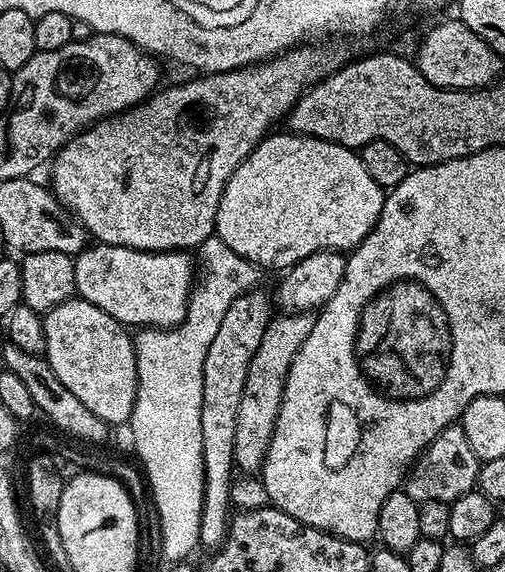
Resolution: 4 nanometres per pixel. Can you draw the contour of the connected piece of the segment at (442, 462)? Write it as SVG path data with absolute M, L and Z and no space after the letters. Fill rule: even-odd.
M460 425L445 427L435 439L426 446L409 468L404 479L404 490L419 504L424 501L444 501L451 503L456 497L464 497L464 493L475 490L478 485L477 475L479 461L476 453L468 446L468 437L464 437L464 429Z

